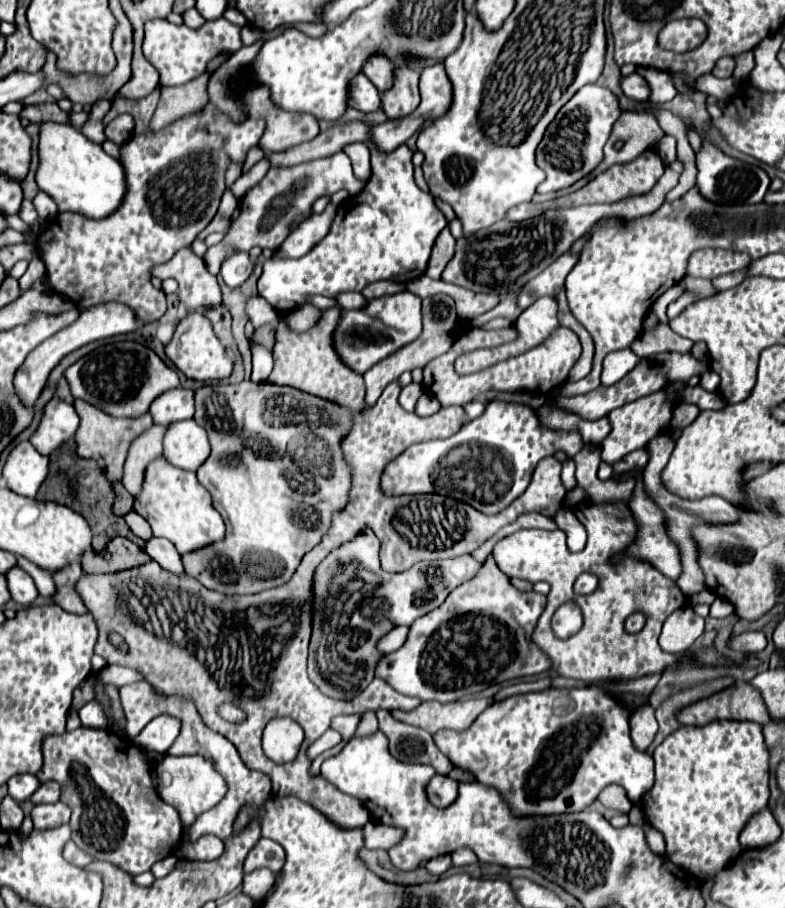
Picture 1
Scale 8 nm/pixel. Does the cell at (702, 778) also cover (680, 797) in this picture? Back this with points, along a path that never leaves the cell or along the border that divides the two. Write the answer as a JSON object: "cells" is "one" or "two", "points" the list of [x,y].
{"cells":"one","points":[[691,788]]}

